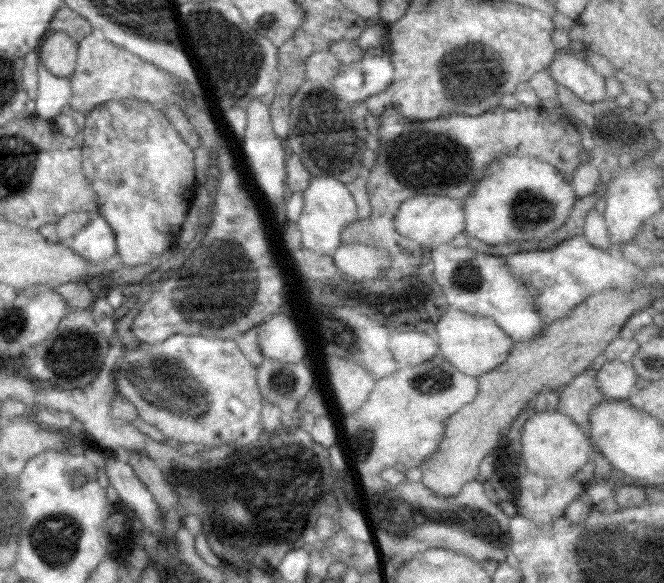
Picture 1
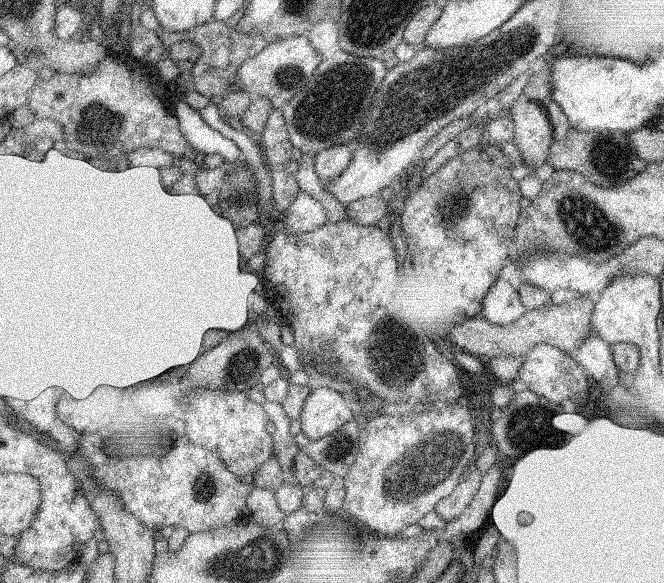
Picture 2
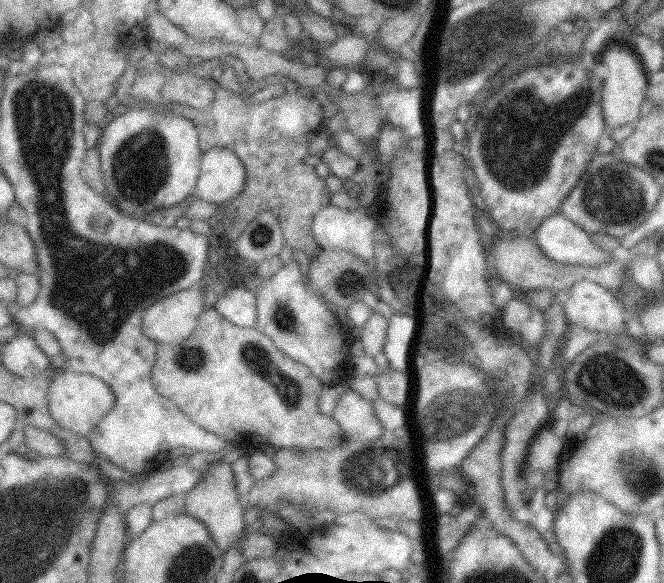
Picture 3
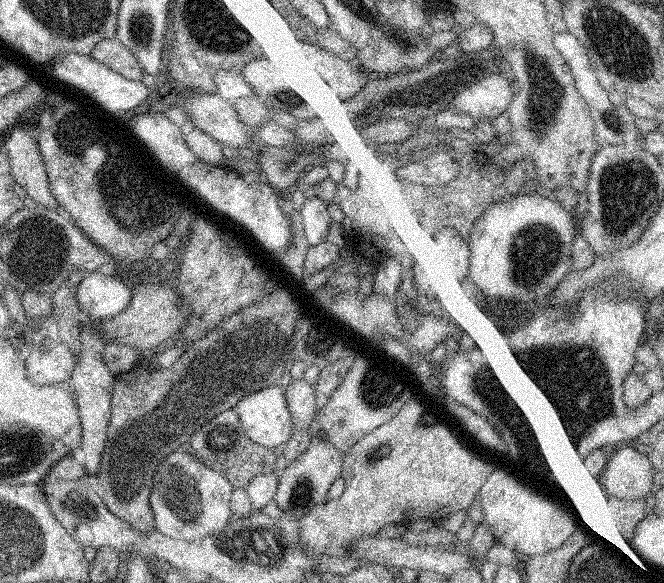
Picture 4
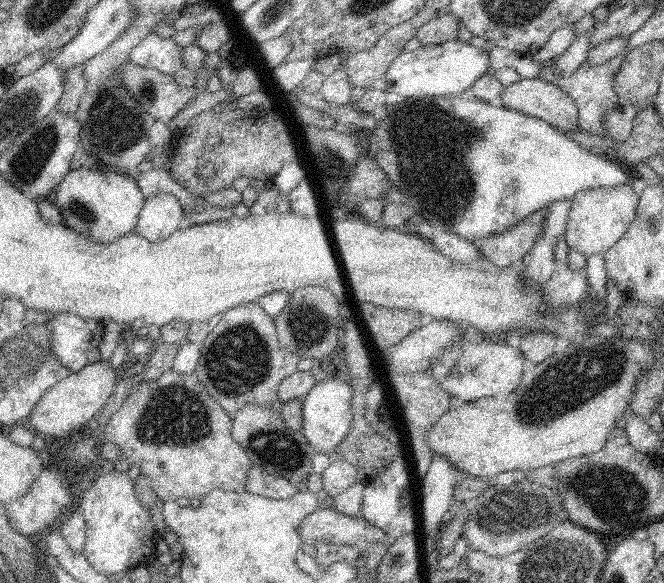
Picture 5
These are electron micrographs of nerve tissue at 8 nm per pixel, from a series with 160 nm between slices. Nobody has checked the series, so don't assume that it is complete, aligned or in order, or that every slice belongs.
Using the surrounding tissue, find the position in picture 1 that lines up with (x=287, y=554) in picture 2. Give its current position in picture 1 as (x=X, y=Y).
(x=312, y=484)

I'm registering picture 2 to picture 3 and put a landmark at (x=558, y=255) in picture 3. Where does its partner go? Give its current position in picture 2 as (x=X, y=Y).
(x=493, y=316)

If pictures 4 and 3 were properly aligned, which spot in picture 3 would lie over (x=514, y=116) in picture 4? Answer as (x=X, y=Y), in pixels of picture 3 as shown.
(x=166, y=28)

